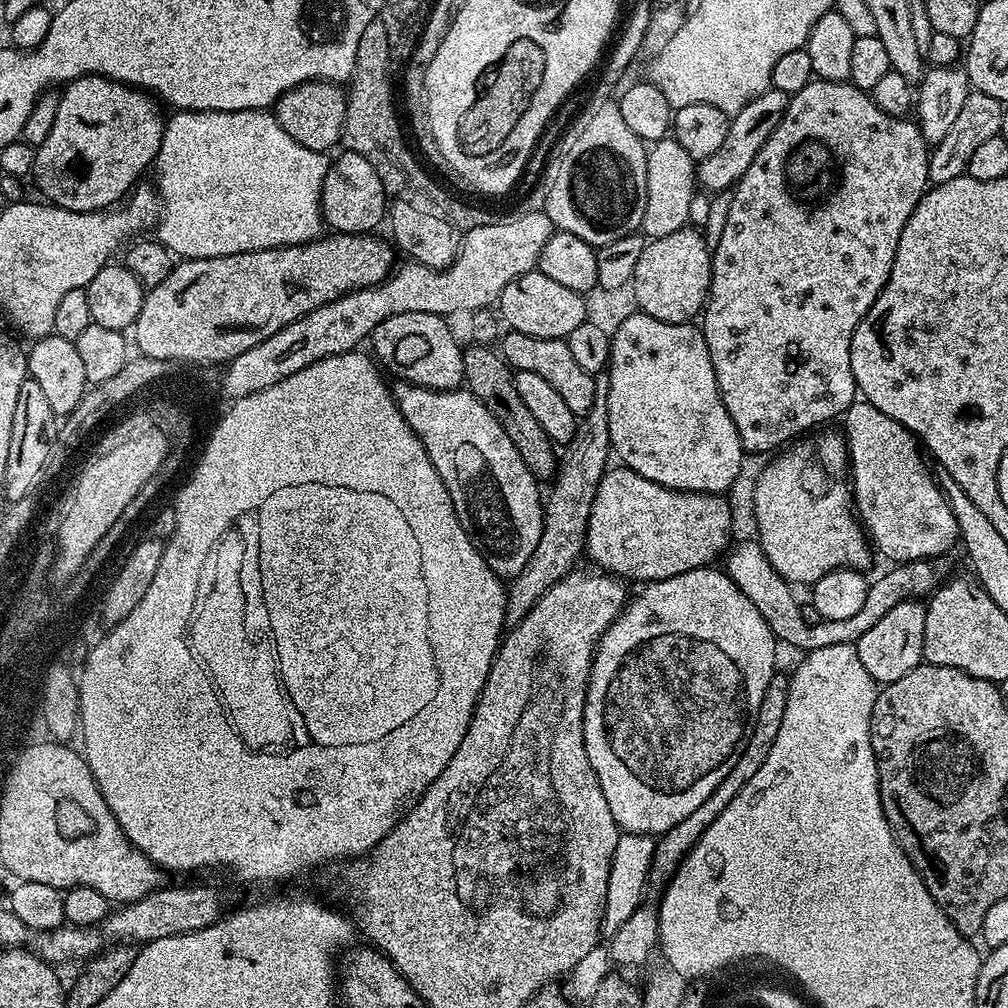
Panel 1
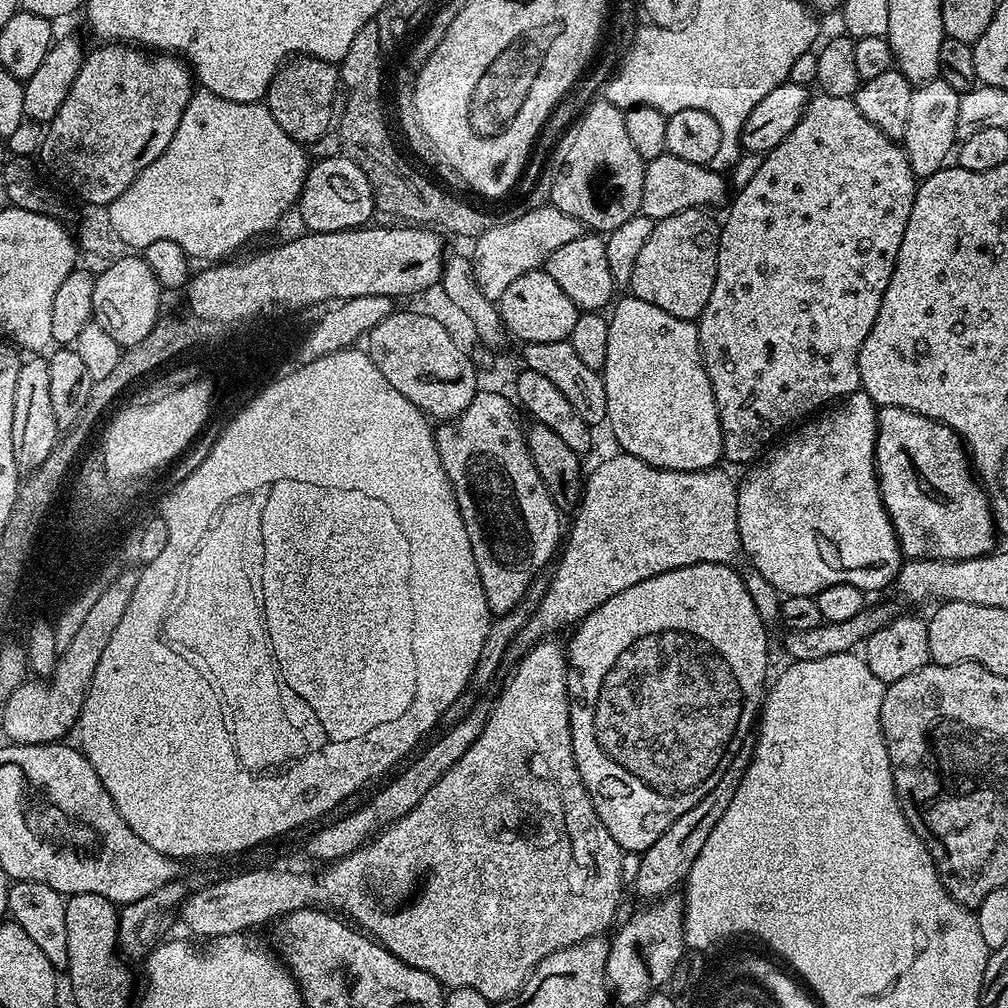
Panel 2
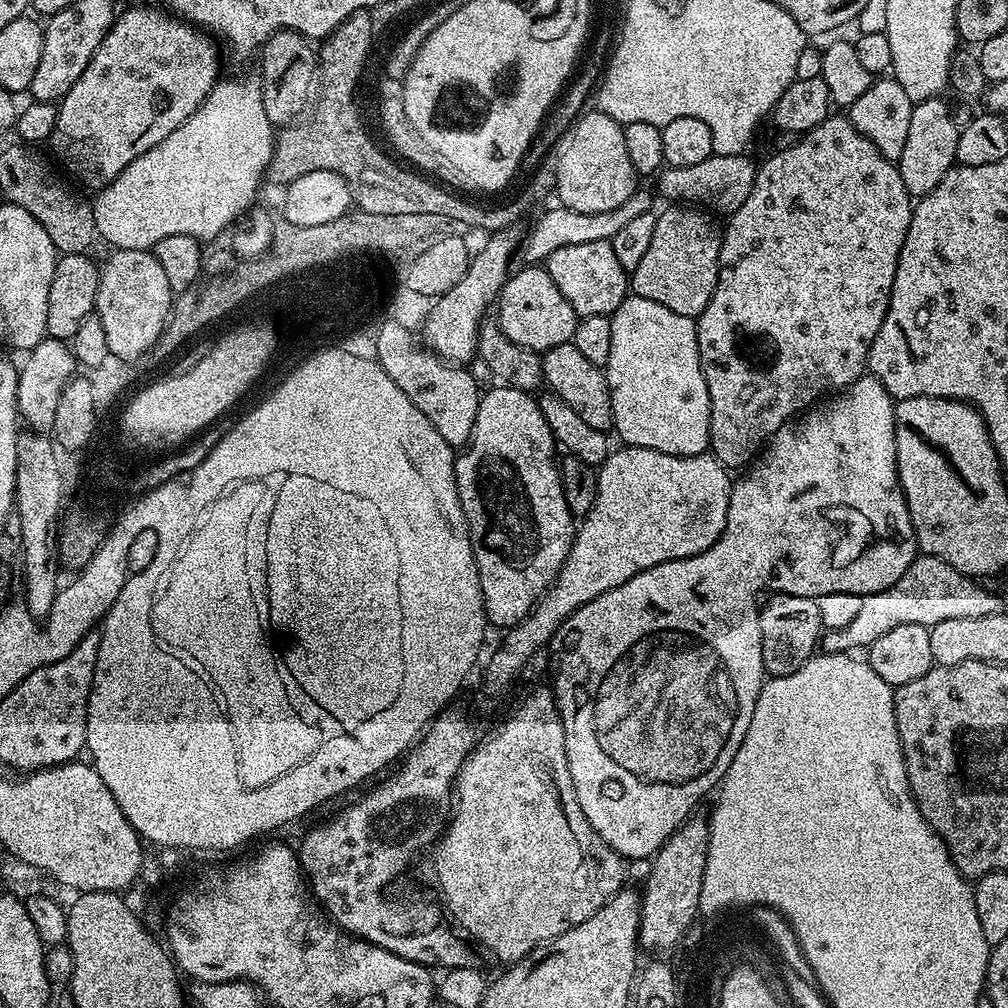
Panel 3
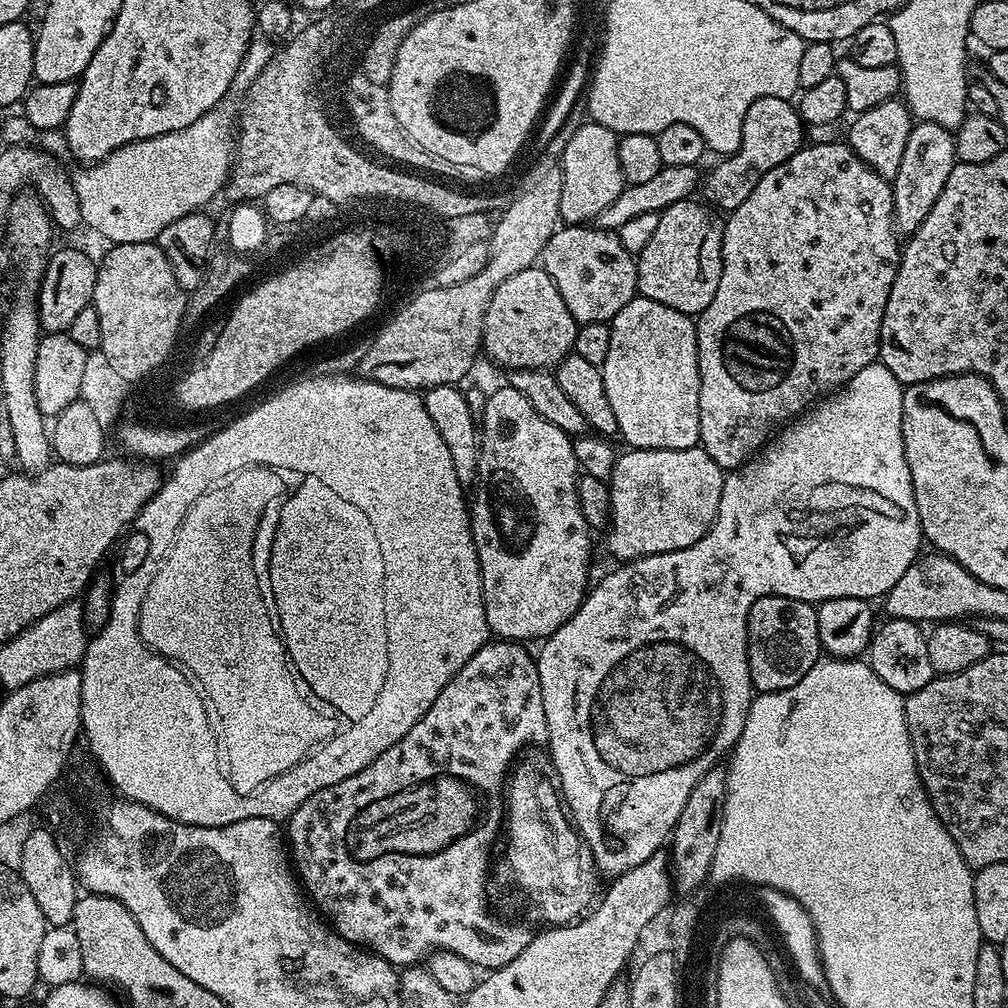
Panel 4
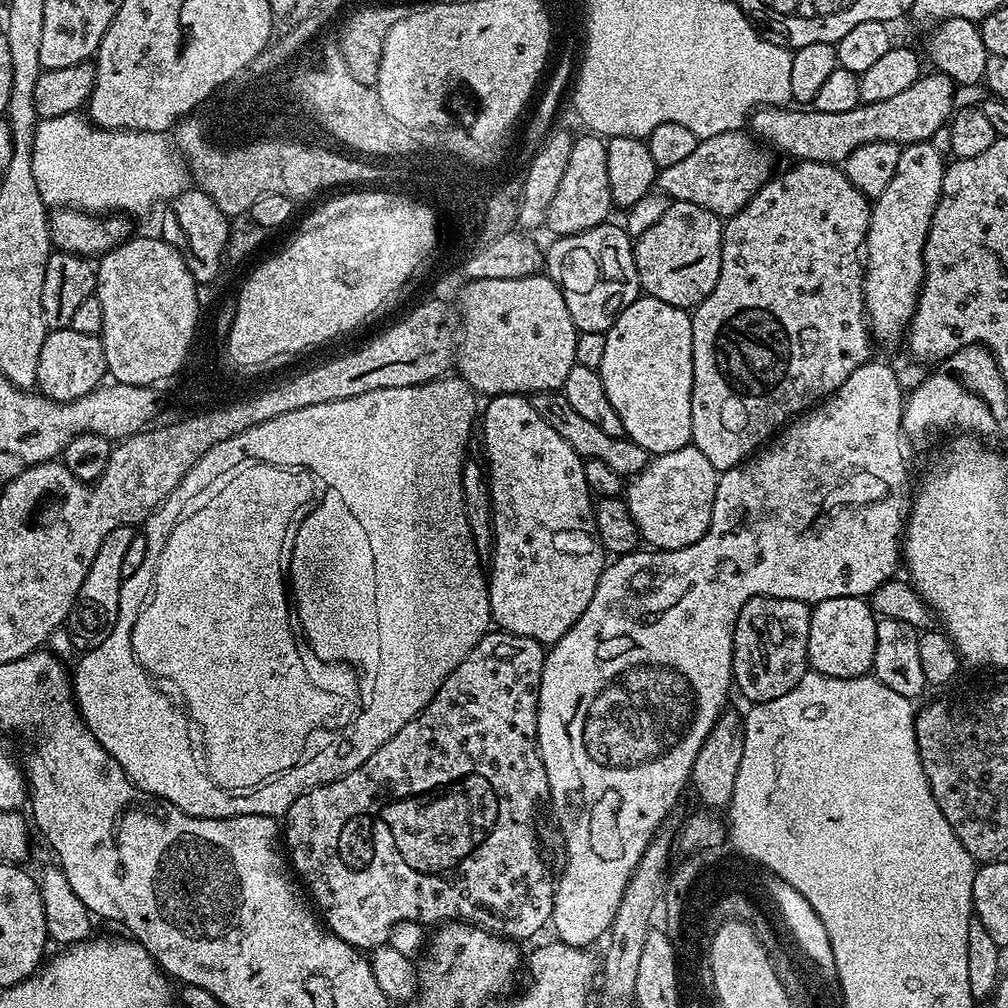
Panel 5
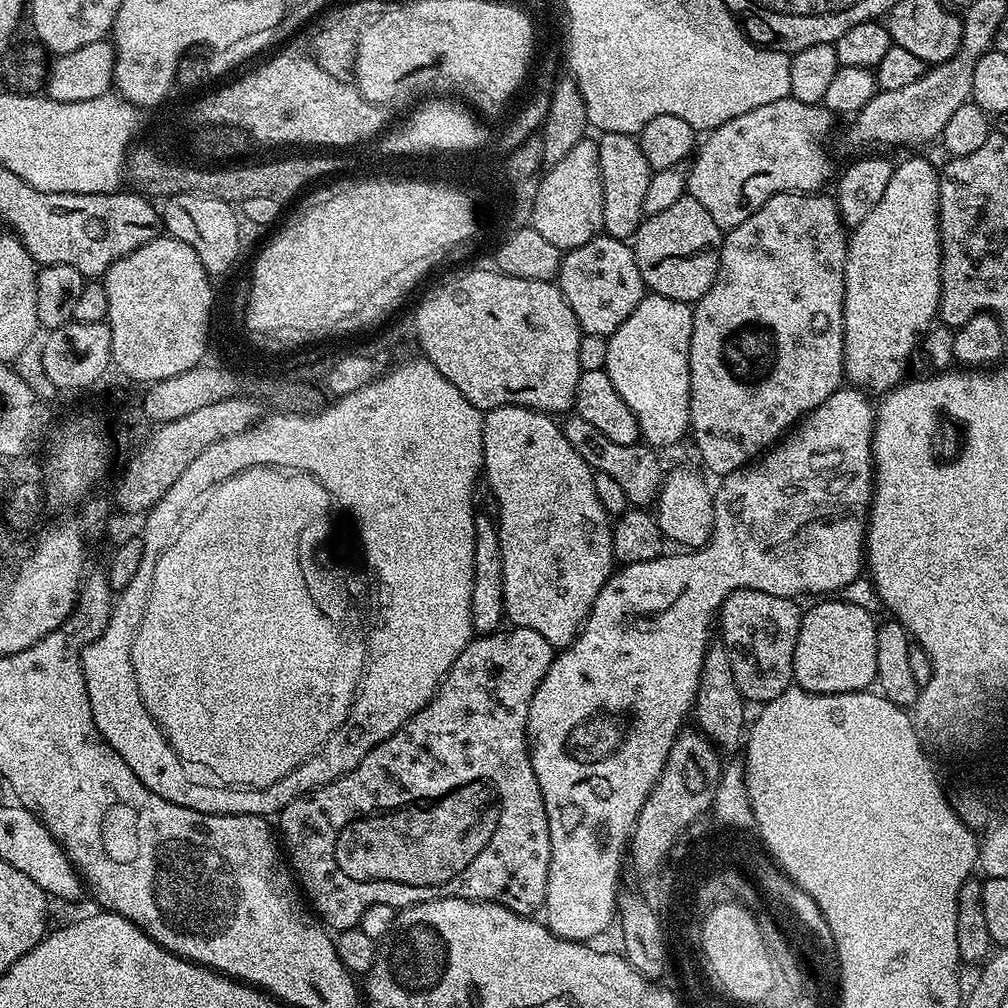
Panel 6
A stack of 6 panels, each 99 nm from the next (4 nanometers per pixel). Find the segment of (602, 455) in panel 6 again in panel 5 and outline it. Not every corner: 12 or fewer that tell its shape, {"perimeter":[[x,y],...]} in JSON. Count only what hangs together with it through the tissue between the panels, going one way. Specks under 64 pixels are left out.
{"perimeter":[[563,391],[537,392],[534,410],[584,460],[621,478],[650,454],[625,435],[582,418]]}

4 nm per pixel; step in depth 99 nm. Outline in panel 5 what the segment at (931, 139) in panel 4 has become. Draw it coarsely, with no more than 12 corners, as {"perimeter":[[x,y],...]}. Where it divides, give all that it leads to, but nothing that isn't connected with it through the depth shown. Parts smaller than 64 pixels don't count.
{"perimeter":[[903,145],[871,205],[866,319],[873,341],[905,335],[945,157]]}

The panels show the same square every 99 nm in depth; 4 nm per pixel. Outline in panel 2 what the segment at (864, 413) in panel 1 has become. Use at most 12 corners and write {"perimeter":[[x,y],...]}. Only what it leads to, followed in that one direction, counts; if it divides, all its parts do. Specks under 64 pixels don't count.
{"perimeter":[[876,414],[876,477],[909,560],[997,547],[950,426]]}

